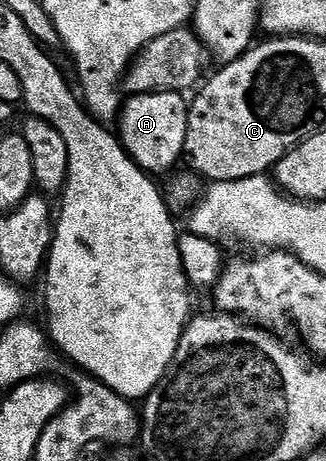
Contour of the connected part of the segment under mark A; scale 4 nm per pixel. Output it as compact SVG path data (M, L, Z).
M161 92L130 95L120 111L119 139L127 154L152 176L169 173L184 157L190 105L184 93Z

